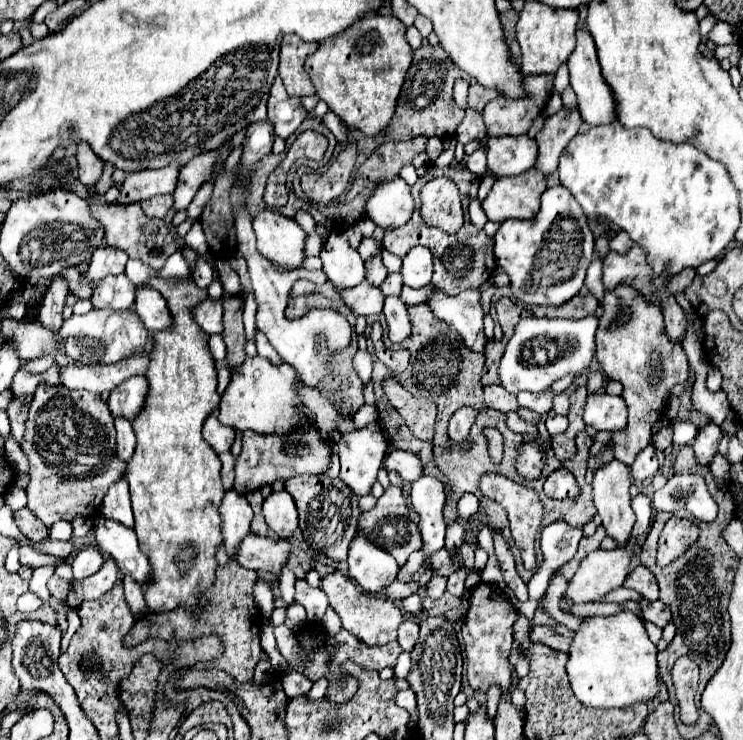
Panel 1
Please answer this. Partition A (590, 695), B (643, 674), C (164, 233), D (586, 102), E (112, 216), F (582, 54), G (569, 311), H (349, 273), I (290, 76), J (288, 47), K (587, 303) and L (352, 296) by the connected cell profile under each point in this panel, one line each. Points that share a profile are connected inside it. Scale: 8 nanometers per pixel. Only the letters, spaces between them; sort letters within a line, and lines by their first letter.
A B
C E
D F
G K
H
I J
L

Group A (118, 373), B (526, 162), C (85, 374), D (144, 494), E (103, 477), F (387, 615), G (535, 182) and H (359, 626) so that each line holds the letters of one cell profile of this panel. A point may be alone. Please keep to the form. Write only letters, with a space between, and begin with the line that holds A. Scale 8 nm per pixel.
A C
B
D
E
F H
G

